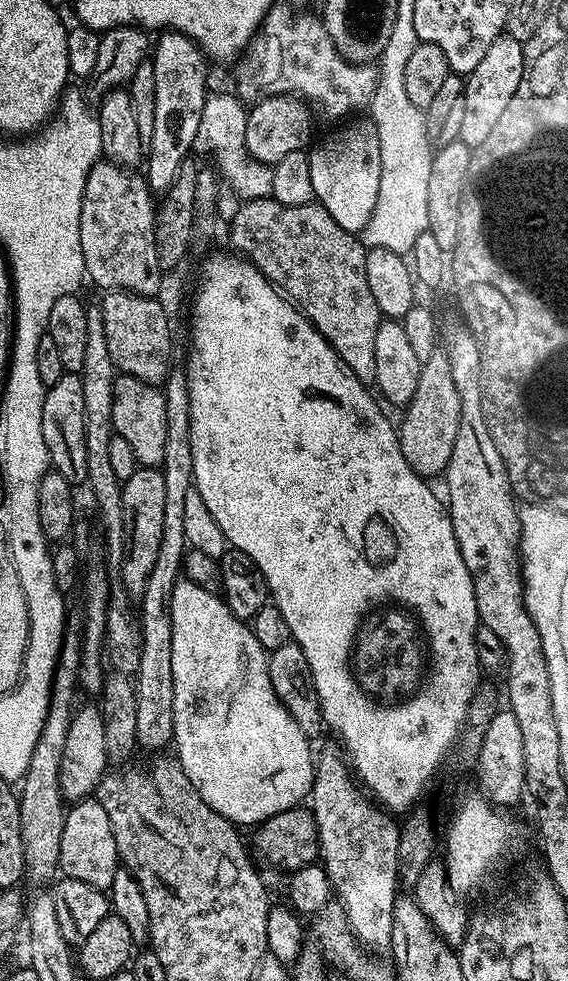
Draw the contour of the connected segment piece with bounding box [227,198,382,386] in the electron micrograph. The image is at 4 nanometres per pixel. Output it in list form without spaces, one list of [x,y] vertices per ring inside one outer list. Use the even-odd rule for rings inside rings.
[[[271,198],[246,200],[230,219],[227,239],[237,253],[252,264],[287,299],[303,312],[305,318],[326,338],[328,345],[338,354],[341,362],[356,374],[365,386],[376,383],[374,370],[374,334],[382,322],[378,302],[370,294],[366,283],[366,249],[353,233],[342,230],[334,218],[319,202],[302,206],[283,206]]]

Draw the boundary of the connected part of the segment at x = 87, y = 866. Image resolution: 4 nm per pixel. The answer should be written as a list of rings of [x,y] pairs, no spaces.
[[[95,798],[75,801],[64,813],[59,871],[69,880],[86,882],[95,888],[107,890],[114,882],[119,864],[114,830],[110,830],[110,818],[106,818],[106,810],[102,810],[99,800]]]

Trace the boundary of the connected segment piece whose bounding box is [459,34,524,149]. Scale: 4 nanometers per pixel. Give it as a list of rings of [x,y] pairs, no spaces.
[[[502,34],[490,42],[482,62],[467,73],[464,85],[464,109],[462,110],[462,130],[460,141],[468,148],[474,149],[486,142],[490,130],[498,123],[500,115],[506,111],[510,98],[514,98],[514,90],[518,90],[518,82],[522,82],[524,69],[524,44],[518,38]]]

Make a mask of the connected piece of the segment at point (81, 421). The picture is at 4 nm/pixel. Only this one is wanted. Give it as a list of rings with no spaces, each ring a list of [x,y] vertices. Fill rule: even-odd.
[[[65,372],[58,382],[47,385],[42,402],[42,438],[46,438],[46,450],[51,467],[66,482],[80,486],[87,481],[86,466],[86,398],[82,394],[83,375]]]

